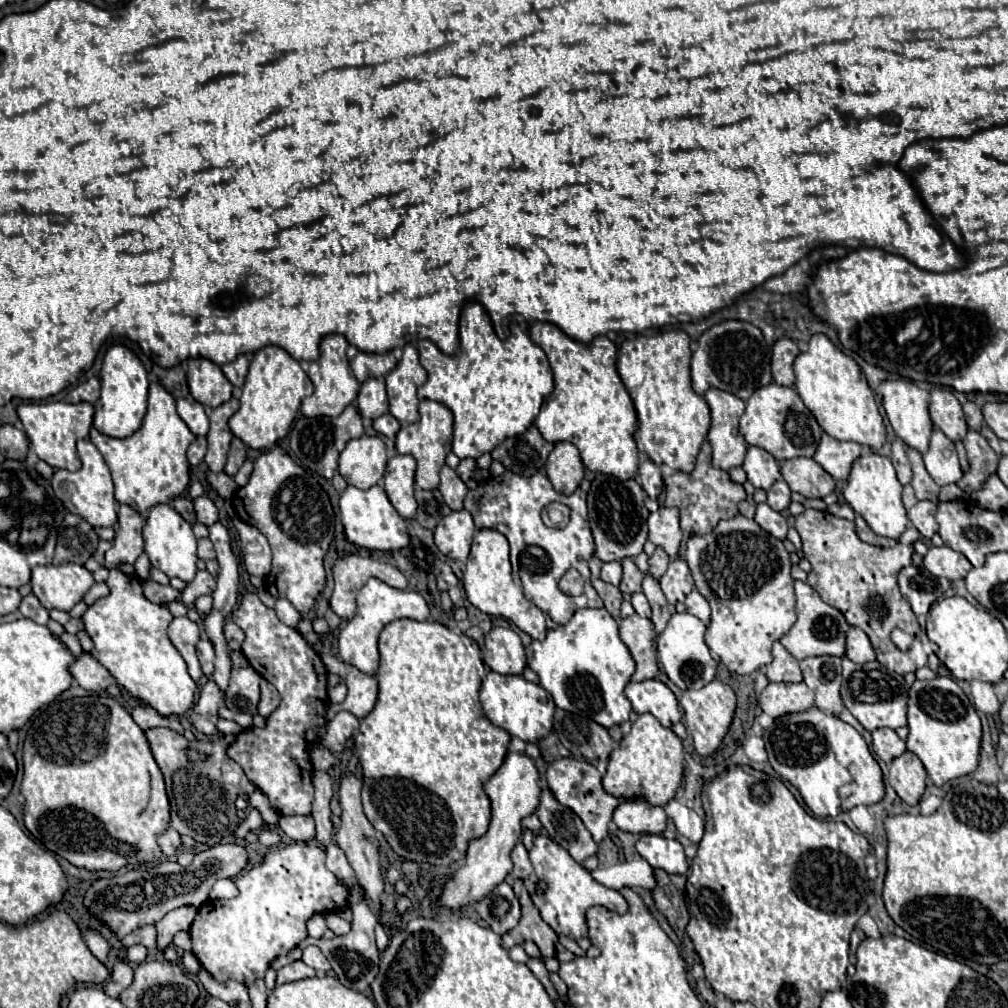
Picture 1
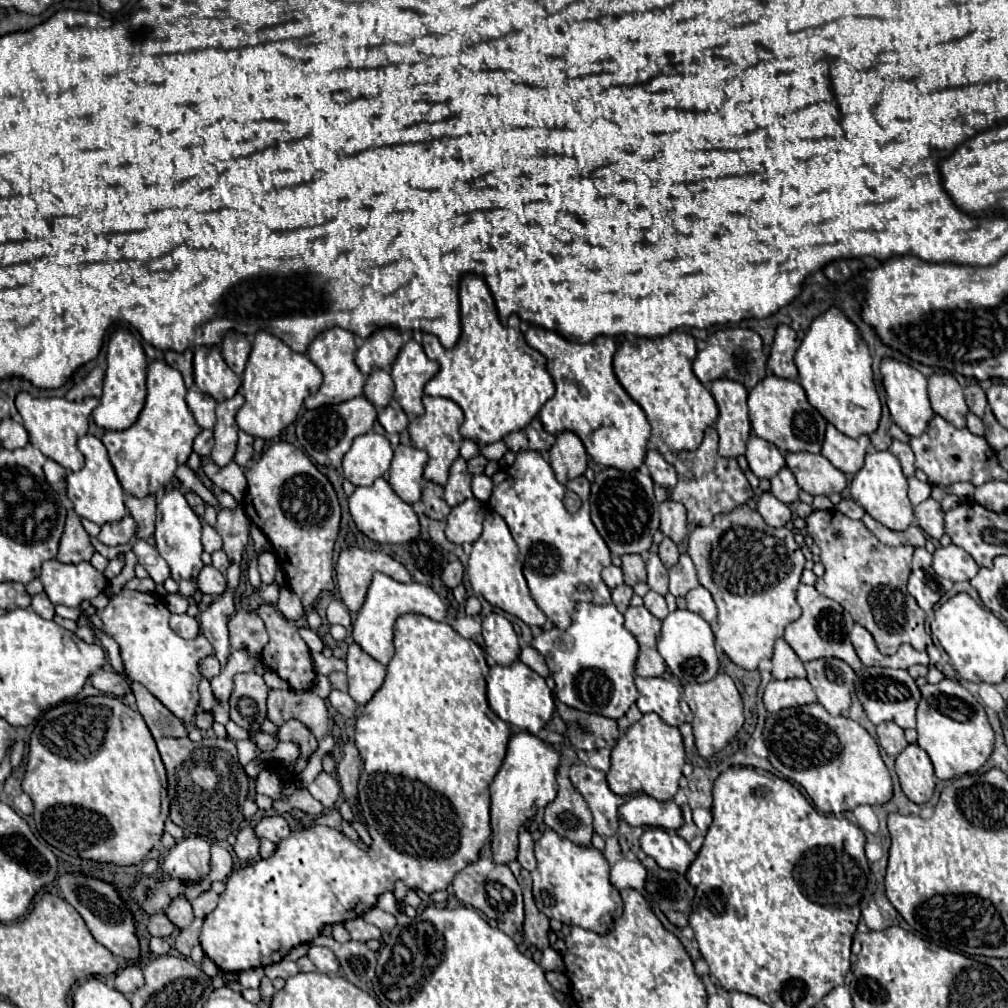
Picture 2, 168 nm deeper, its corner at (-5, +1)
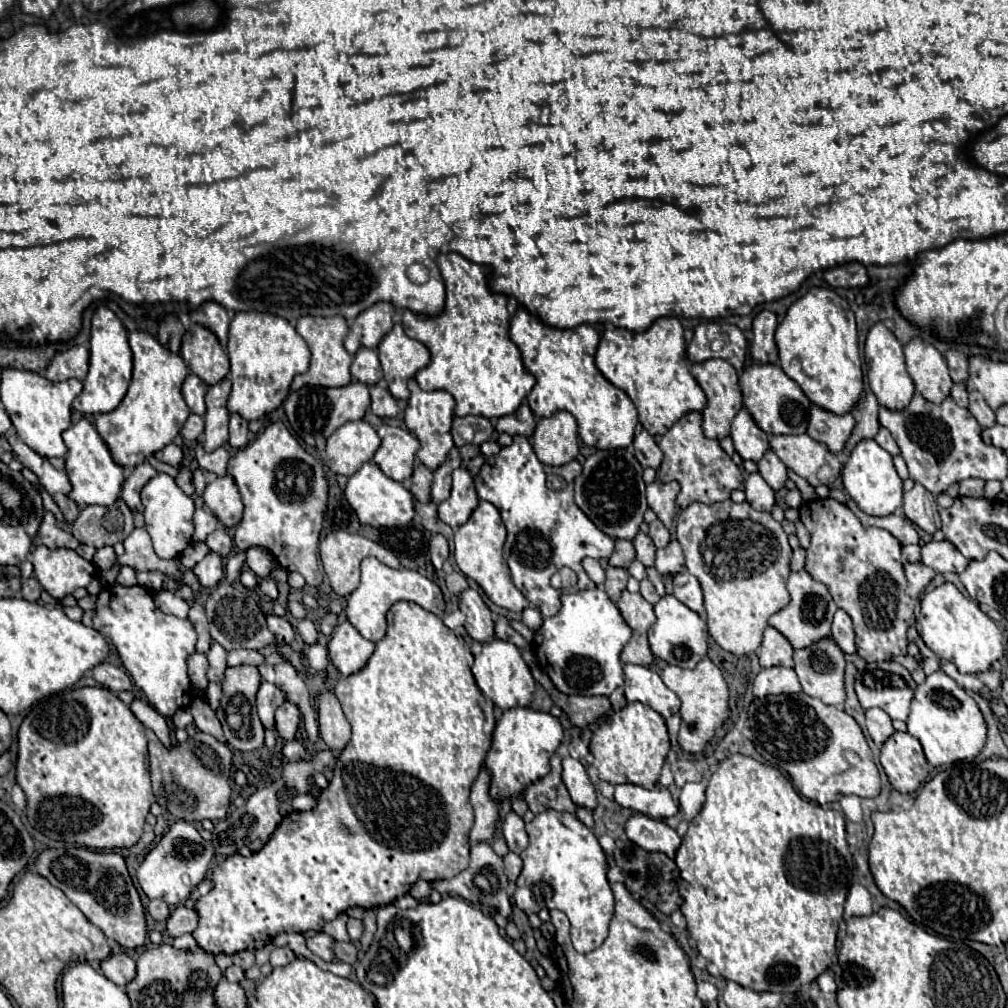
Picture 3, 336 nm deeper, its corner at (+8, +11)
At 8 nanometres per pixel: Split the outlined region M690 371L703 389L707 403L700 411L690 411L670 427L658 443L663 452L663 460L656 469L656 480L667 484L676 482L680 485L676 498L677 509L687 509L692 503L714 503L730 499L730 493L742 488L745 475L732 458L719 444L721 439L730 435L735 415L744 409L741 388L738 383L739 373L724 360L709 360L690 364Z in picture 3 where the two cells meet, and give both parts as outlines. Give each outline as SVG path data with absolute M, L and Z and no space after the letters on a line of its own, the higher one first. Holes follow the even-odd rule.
M709 360L703 363L690 364L690 371L703 389L707 403L702 412L702 431L709 439L721 441L730 435L735 415L744 409L741 388L738 383L739 373L724 360Z
M690 411L670 427L658 443L663 452L663 460L656 469L656 480L667 484L676 482L680 485L676 498L677 509L687 509L692 503L714 503L730 499L730 493L742 488L745 475L732 458L725 453L720 441L709 439L702 431L702 412Z

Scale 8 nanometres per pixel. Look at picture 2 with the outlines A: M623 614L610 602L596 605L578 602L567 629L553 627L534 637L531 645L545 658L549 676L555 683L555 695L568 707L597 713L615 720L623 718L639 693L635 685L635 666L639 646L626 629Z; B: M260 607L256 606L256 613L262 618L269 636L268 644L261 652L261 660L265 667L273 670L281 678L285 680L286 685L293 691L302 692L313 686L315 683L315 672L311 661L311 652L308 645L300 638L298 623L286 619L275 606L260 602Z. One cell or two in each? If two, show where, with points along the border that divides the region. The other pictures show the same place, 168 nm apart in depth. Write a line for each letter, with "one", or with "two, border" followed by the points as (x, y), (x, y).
A: one
B: one

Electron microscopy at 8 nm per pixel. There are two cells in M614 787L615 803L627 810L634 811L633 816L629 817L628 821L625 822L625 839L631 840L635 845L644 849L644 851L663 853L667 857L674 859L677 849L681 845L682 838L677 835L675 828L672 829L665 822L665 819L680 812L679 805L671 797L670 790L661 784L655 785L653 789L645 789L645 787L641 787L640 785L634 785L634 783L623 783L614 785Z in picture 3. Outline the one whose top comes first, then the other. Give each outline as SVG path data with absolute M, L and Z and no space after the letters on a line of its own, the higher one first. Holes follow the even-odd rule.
M623 783L614 787L615 803L627 810L633 810L634 813L639 812L653 819L665 820L680 812L670 790L661 784L655 785L653 789L645 789L634 783Z
M639 812L625 822L624 837L644 851L663 853L671 859L675 858L682 841L676 829L667 825L665 820L653 819Z

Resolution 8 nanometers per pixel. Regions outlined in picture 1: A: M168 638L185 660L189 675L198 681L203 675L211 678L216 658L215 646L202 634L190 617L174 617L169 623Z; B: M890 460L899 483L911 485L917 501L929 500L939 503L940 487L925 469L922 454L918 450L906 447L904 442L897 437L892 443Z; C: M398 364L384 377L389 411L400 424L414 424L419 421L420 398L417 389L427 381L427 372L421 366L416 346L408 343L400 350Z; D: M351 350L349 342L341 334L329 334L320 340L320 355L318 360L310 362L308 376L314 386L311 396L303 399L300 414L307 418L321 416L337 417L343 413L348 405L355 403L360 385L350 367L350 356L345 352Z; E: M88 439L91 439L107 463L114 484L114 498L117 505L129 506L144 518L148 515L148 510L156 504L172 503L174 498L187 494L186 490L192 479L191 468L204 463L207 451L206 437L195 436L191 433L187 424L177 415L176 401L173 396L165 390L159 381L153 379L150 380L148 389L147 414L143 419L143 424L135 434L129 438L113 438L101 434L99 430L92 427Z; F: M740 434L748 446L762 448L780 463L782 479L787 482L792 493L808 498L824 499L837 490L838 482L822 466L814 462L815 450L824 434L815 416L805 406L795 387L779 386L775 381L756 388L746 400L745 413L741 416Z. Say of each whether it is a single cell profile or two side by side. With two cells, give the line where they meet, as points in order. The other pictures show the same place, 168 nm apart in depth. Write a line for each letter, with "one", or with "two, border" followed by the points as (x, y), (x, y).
A: two, border (201, 633), (195, 644), (195, 653), (203, 674)
B: two, border (906, 447), (905, 453), (911, 466), (910, 484)
C: one
D: one
E: two, border (196, 436), (190, 442), (185, 452), (187, 462), (191, 467)
F: two, border (811, 457), (790, 457), (779, 462)

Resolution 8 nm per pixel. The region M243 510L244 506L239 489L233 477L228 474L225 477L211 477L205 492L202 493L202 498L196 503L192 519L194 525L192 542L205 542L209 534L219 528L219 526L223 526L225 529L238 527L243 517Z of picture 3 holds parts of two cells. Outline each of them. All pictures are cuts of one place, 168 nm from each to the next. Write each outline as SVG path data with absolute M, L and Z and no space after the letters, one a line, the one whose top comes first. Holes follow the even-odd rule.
M231 475L211 477L200 500L217 518L220 526L225 529L239 526L243 517L244 506L236 481Z
M201 500L196 503L192 521L194 525L192 542L205 542L209 534L220 526L217 518L212 515L211 511Z

